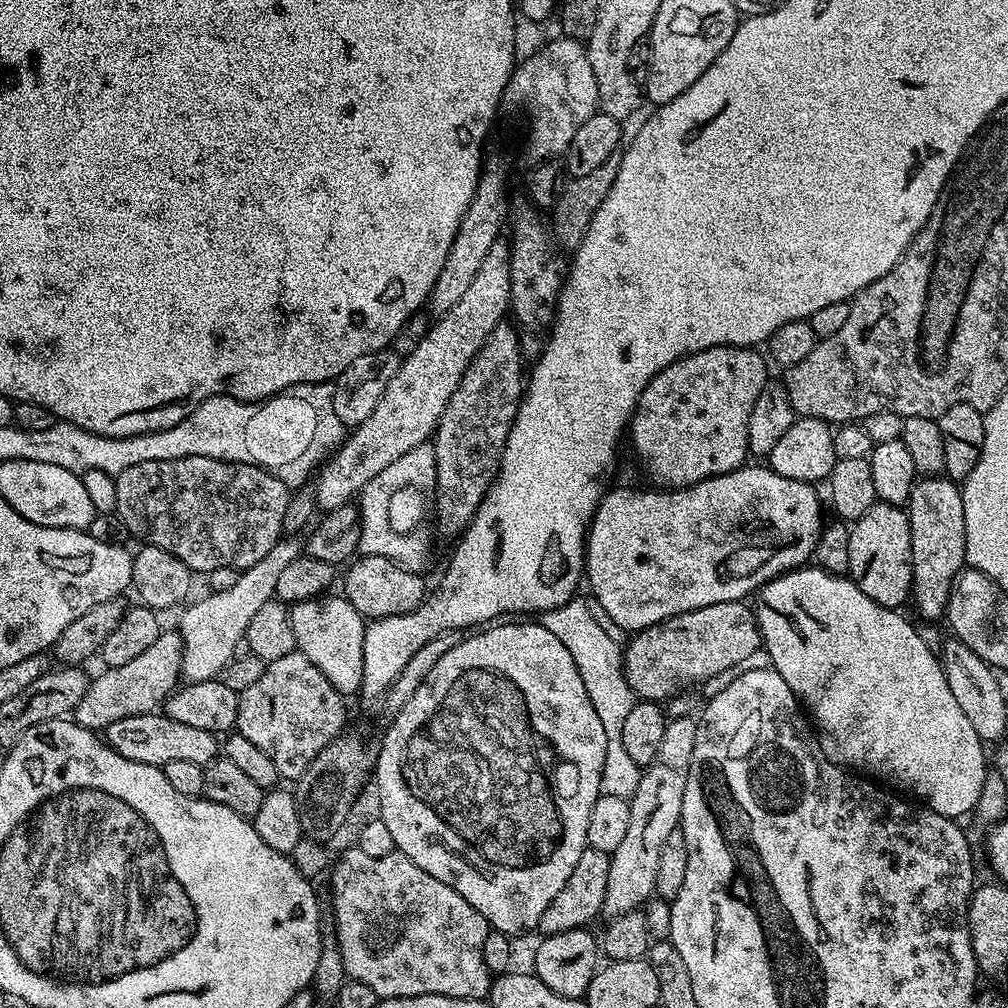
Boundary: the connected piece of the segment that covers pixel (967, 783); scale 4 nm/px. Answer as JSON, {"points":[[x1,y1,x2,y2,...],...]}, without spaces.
{"points":[[819,566,784,572,759,589,755,600,763,651,768,651,771,667,786,678,786,686,806,709,818,733,822,754,830,762,855,770,897,793,917,796,912,798,943,816,961,818,975,809,990,775,989,761,984,761,986,744,958,706,941,657,932,653,919,630,900,616,904,614,866,598,847,575,836,576]]}

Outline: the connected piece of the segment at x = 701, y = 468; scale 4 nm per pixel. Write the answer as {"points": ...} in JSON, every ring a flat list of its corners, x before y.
{"points":[[721,346,707,348,676,360,666,370,662,370,642,390,630,421,630,440,644,463,644,468,657,480,657,485,669,489,687,488,711,476,721,476,732,472,735,468,745,467,749,459,748,423,754,410,754,402,758,402,758,394,762,394,765,384,769,383,769,365,765,357,759,356,755,347,734,348]]}

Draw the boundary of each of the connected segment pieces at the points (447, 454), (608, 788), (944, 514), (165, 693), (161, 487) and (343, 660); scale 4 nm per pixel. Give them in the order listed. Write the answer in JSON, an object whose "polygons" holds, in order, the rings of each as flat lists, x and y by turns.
{"polygons":[[[499,323,469,362,434,433,436,528,448,536,463,533,496,479,506,438,520,408,524,380,520,371,526,360,520,346,521,333,509,324]],[[580,599,567,600,554,610,539,613,538,622,546,626,546,630,550,630,550,634,554,634,554,638,558,638,562,646,566,646,570,658,574,658,574,666,578,666,578,674,582,674,582,683,586,685,586,694,590,694,590,702,594,702,594,710,604,723,606,762,602,762,601,793,606,796,631,798,638,790,642,768,622,747,622,721,630,715,630,710,638,702,638,697,628,685,624,673,622,645,625,643,626,633,622,626,618,626,618,622,614,622,614,618,597,615,587,599]],[[943,475,917,479,906,511,912,547,910,600,926,619,941,619,947,613,953,583,966,567,966,514,961,485]],[[161,631,145,653,138,654,123,666,107,667,102,674,90,680,85,697,73,712,73,719,83,728,100,732,122,718,157,711,179,685,183,662,184,643,179,631]],[[201,456,138,462,138,466,122,470,115,477,115,482,118,494,115,515,124,523,125,533,129,537,137,536,137,541,170,550,174,558,186,562,186,566,196,574,213,572,218,570,218,566,241,570,254,566,270,554,284,532,282,518,286,518,289,485,257,464,235,464,229,460]],[[332,595,303,598,296,605,291,605,296,647,303,656,310,658,310,662,314,662,314,666,318,666,318,670,322,670,322,674,326,674,326,678,330,678,339,692,356,694,362,684,366,620,343,595]]]}

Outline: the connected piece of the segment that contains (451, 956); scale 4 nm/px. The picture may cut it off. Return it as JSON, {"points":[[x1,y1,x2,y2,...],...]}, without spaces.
{"points":[[349,846,340,861,331,865,331,876,332,916,336,919,334,939,349,981,370,986,374,994,386,1000,426,994,482,1000,491,993,494,976,486,962,482,962,482,942,486,942,490,926,458,890,450,890,438,878,430,878,406,854,394,851,382,858,370,858,370,854,362,854,355,846]]}

